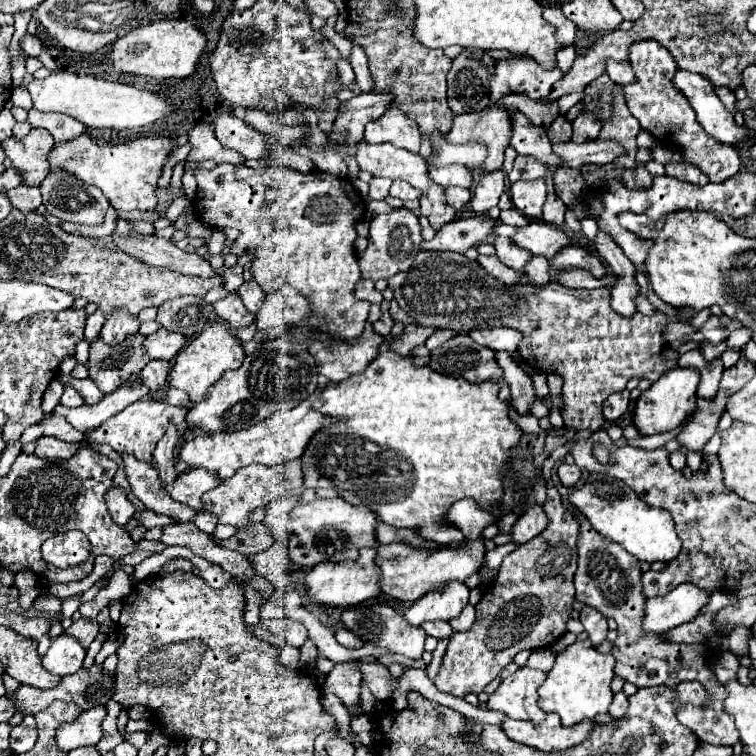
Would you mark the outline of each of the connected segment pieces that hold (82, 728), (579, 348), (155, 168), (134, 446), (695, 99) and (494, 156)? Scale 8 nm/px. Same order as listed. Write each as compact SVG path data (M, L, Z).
M104 706L84 710L74 722L64 722L56 730L56 746L62 752L70 752L80 746L96 746L102 738L100 722L106 714Z
M420 250L410 270L392 276L388 280L388 288L394 292L398 306L406 310L420 326L452 328L464 332L476 326L508 326L524 332L524 342L520 342L520 356L532 368L540 372L554 372L564 378L562 420L566 428L572 428L576 432L600 430L606 422L602 414L604 400L610 394L624 390L630 378L648 378L656 382L668 368L676 366L676 362L662 360L660 354L666 346L662 340L662 328L666 322L674 322L678 318L668 318L662 312L656 312L654 316L644 316L636 312L632 318L624 318L612 310L610 295L606 298L604 294L600 294L602 298L583 300L580 299L580 290L566 288L558 282L548 282L540 290L528 284L504 286L496 282L496 278L492 278L490 274L484 274L480 264L476 260L468 260L464 254Z
M82 134L68 142L54 142L48 152L50 174L66 172L86 184L94 184L104 192L116 210L154 210L156 182L174 140L167 136L148 136L126 144L96 144L90 134Z
M138 400L130 406L126 406L122 412L114 414L112 418L108 418L104 424L100 424L98 428L92 428L84 434L86 442L92 444L108 444L112 446L116 452L126 452L126 454L134 454L138 460L142 462L152 462L152 452L156 442L164 436L168 422L172 420L176 424L176 428L184 434L188 428L184 426L184 414L188 410L180 408L180 406L172 406L172 404L164 404L164 402L156 402L156 400Z
M678 70L674 84L688 98L698 124L708 136L722 144L736 144L748 136L748 128L736 124L734 116L724 108L720 98L716 98L714 86L704 76Z
M486 108L476 114L456 116L452 130L446 134L446 140L452 144L468 144L472 140L480 140L486 146L486 160L480 166L468 168L474 176L478 176L502 168L508 134L508 112L504 108Z

